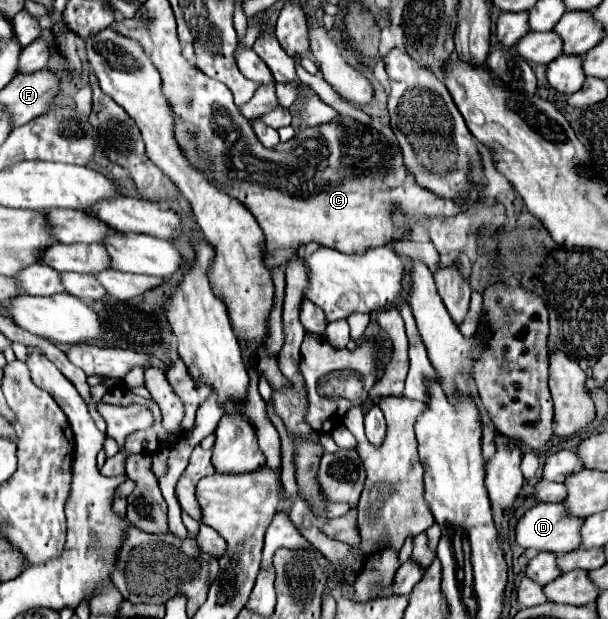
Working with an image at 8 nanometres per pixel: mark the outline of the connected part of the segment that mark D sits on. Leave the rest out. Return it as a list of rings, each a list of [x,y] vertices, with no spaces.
[[[540,503],[528,509],[516,523],[516,543],[524,549],[548,551],[548,553],[568,553],[580,547],[580,527],[582,519],[568,517],[562,503]]]

